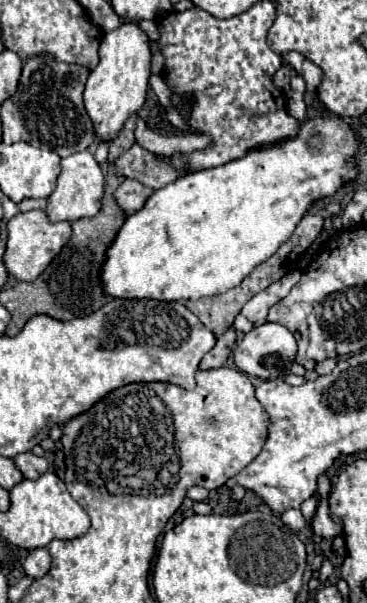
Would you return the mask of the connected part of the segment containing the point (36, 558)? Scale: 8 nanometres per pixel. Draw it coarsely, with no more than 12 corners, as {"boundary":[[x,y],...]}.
{"boundary":[[45,547],[33,549],[23,563],[25,573],[43,577],[51,567]]}

